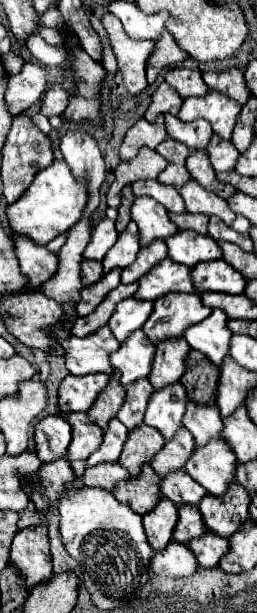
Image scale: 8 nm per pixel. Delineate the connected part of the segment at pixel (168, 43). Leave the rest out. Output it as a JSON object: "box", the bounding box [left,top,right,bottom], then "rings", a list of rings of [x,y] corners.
{"box":[147,31,189,83],"rings":[[[165,31],[163,37],[159,41],[155,41],[155,51],[147,61],[147,81],[155,83],[159,71],[175,67],[175,65],[183,63],[185,59],[189,59],[189,53],[177,45],[177,41],[173,39],[173,35],[169,31]]]}

